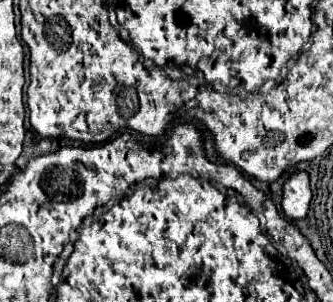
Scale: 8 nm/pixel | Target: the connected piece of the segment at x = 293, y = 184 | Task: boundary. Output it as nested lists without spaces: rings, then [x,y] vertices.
[[[295,172],[283,186],[283,212],[289,220],[301,220],[309,212],[311,204],[311,186],[307,172]]]

